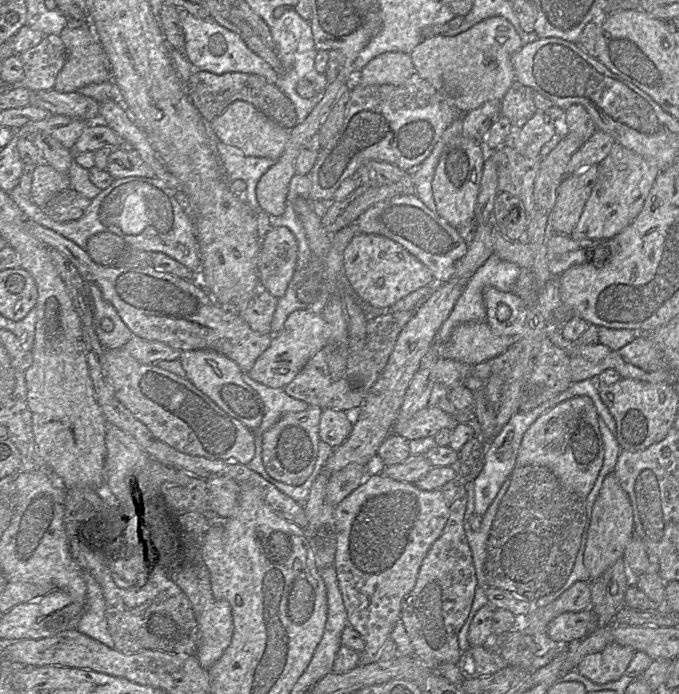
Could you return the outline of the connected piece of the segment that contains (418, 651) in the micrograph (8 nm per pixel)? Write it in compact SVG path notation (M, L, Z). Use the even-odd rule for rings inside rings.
M460 482L456 499L450 504L450 515L440 537L424 558L414 588L401 604L401 621L411 640L414 654L430 669L442 663L457 664L462 655L458 634L473 605L478 587L471 547L464 530L467 491Z

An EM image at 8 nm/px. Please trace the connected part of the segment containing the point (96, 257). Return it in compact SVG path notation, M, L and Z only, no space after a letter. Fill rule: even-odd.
M102 232L89 238L85 251L98 265L115 266L127 249L124 240L110 232Z

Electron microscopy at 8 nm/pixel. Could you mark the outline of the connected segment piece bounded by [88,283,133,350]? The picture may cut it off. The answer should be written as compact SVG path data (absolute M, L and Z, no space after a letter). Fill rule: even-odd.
M89 284L88 293L93 304L93 326L95 334L105 350L123 347L132 337L116 309L102 297L96 284Z

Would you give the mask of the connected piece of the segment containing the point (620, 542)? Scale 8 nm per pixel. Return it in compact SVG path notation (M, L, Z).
M614 472L603 481L592 510L592 520L584 552L584 565L592 580L599 578L621 558L634 537L633 509L628 494Z

